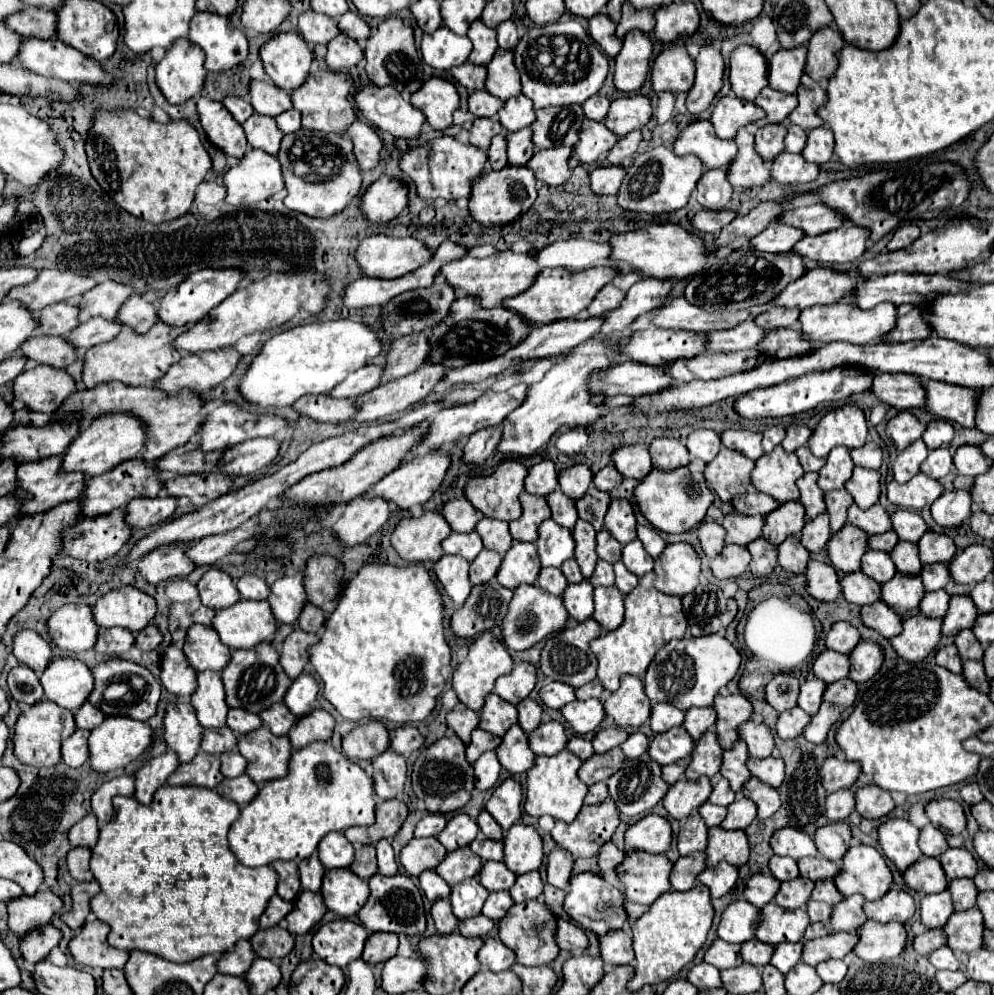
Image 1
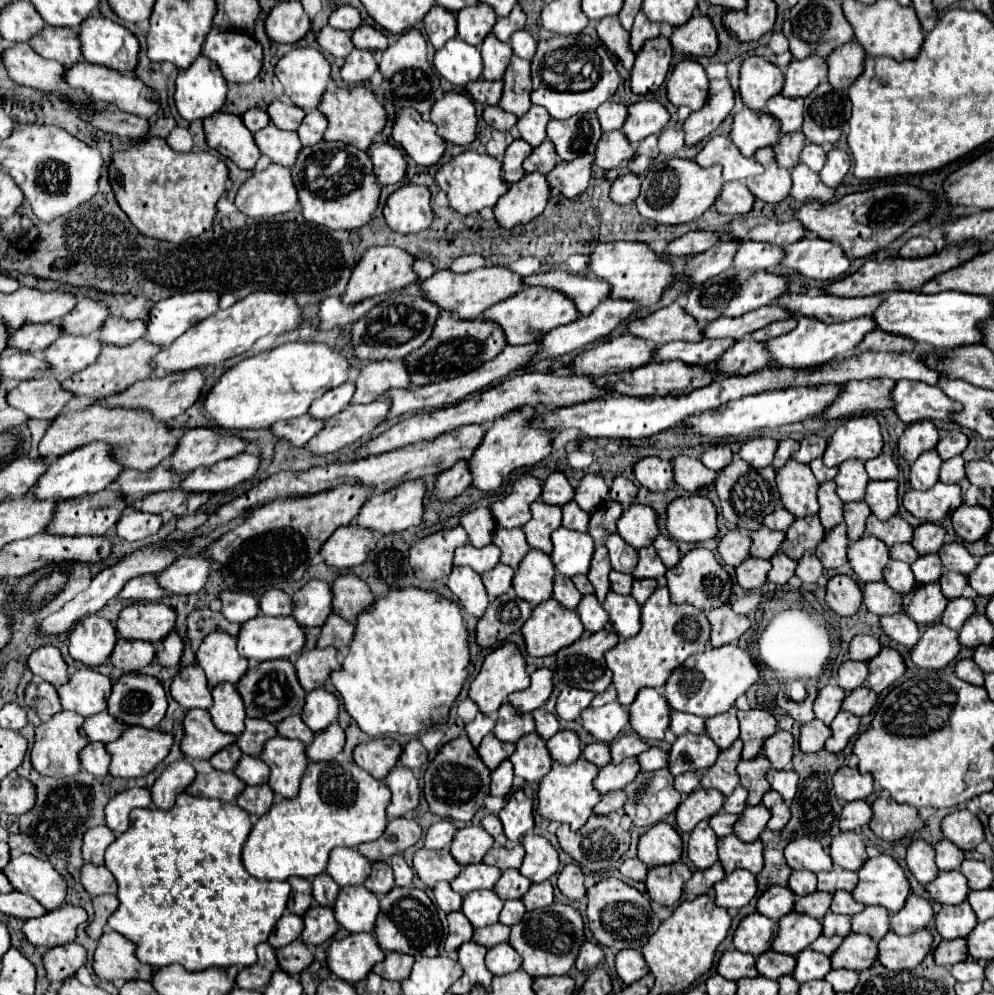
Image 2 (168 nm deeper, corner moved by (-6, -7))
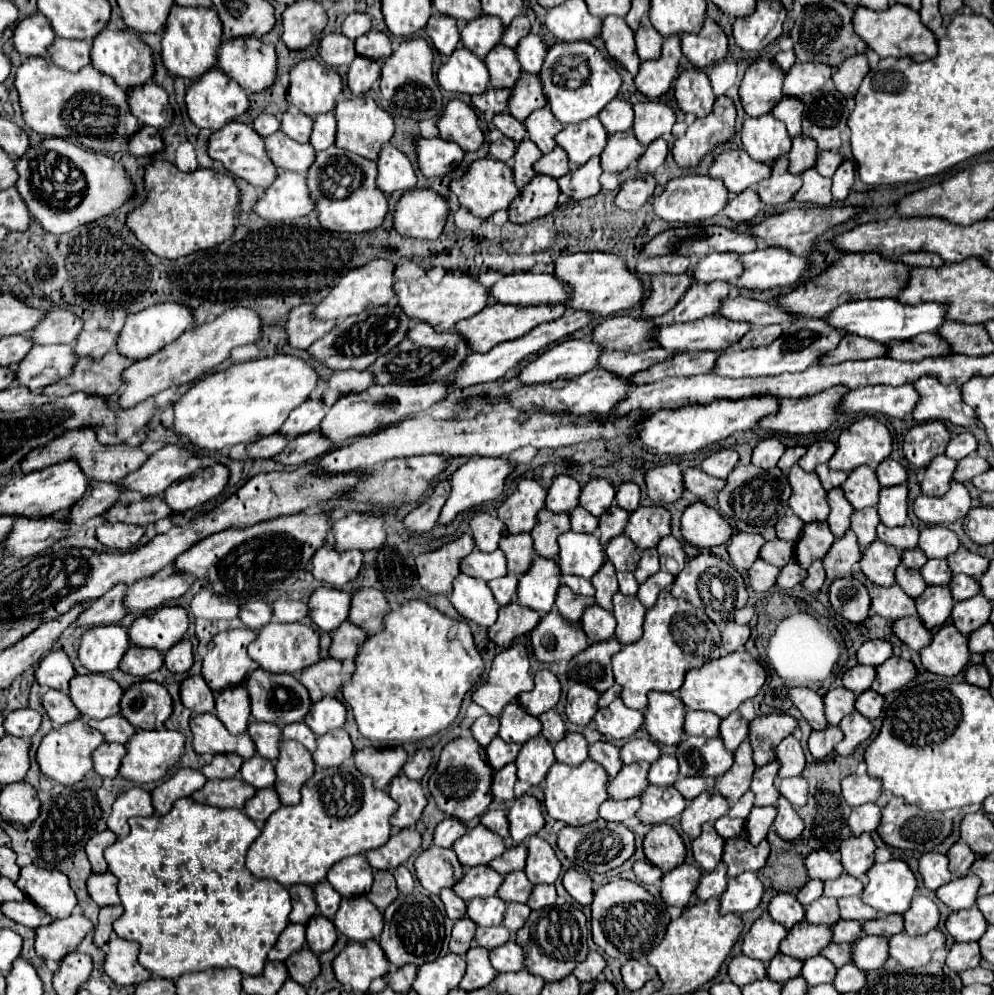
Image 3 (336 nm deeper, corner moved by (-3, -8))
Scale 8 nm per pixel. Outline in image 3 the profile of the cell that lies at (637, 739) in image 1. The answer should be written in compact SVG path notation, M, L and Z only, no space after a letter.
M660 756L660 760L656 760L650 766L650 774L648 780L652 786L658 788L668 788L674 786L678 780L678 762L674 756Z

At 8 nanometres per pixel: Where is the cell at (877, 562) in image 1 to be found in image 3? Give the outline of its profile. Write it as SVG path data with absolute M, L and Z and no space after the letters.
M904 564L896 568L896 584L912 598L918 598L926 590L926 582L918 570L910 570Z

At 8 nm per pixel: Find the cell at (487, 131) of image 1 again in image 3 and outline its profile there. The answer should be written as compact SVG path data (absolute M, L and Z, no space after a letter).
M500 138L490 144L490 156L494 156L496 160L508 162L508 160L512 160L514 154L516 154L516 142L510 138Z

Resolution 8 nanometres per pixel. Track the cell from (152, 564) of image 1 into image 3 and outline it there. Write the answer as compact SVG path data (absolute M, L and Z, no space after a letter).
M114 586L104 598L98 598L92 602L86 610L80 612L80 616L74 622L74 628L94 628L94 626L104 626L104 624L116 624L124 618L124 598L126 586Z

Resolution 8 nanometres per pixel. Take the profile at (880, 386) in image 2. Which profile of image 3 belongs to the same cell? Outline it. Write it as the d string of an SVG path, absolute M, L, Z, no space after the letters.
M832 386L812 396L778 398L778 410L764 416L758 428L786 434L824 432L836 420L836 402L840 402L846 392L846 386Z

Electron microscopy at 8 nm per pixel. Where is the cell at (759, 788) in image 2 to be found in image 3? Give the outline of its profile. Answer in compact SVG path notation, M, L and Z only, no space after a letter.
M774 760L754 772L752 788L750 788L756 794L754 806L776 806L776 802L780 798L780 792L774 786L778 770L780 770L780 764Z

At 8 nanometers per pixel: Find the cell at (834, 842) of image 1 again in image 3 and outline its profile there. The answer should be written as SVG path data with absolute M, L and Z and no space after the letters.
M870 834L850 836L840 846L844 870L856 878L864 876L874 864L874 850L876 850L876 844Z

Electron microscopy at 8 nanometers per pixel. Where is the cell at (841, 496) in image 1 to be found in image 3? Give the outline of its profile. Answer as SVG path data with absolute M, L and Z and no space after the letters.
M864 508L856 510L852 516L852 530L858 536L858 542L862 550L866 550L876 540L876 526L880 524L880 516L876 508Z

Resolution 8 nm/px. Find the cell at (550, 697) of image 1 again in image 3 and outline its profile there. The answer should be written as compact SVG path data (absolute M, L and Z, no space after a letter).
M574 684L568 690L568 700L566 700L566 716L574 724L588 724L596 716L598 710L598 698L600 692L592 690L590 686L584 684Z

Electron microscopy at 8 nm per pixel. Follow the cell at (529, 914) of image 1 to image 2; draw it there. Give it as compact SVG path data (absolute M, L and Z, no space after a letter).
M553 903L543 909L527 911L523 919L511 927L509 945L523 957L523 969L533 977L547 975L567 975L567 971L575 965L579 945L585 941L583 935L583 919L579 911L571 905Z

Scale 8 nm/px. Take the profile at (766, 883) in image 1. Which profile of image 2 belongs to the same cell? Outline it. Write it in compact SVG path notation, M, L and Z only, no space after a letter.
M773 885L759 895L757 911L773 921L779 921L783 915L793 911L793 903L795 903L795 895L789 887Z

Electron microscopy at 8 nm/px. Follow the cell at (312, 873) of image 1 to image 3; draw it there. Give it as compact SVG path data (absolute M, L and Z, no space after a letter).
M320 882L320 886L314 886L314 896L316 896L316 904L318 904L318 912L328 918L334 920L334 914L340 906L342 896L328 884L328 882Z

